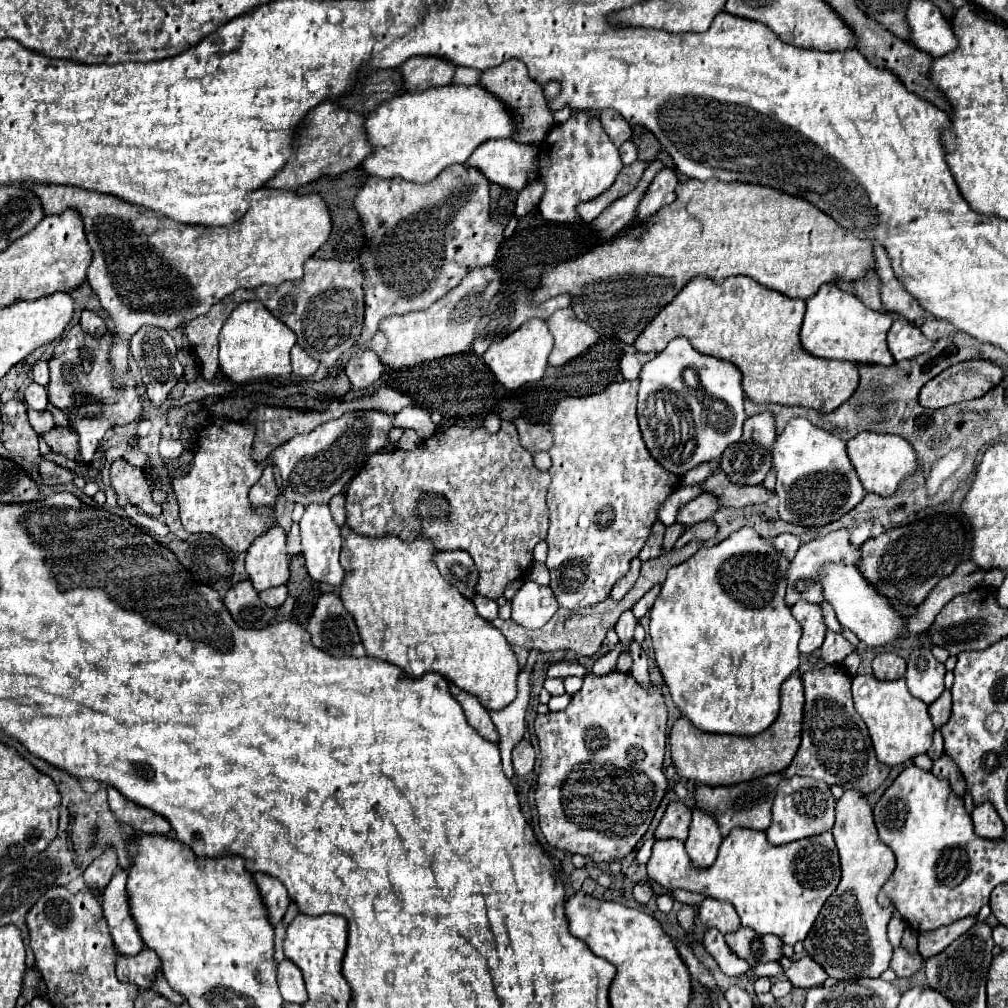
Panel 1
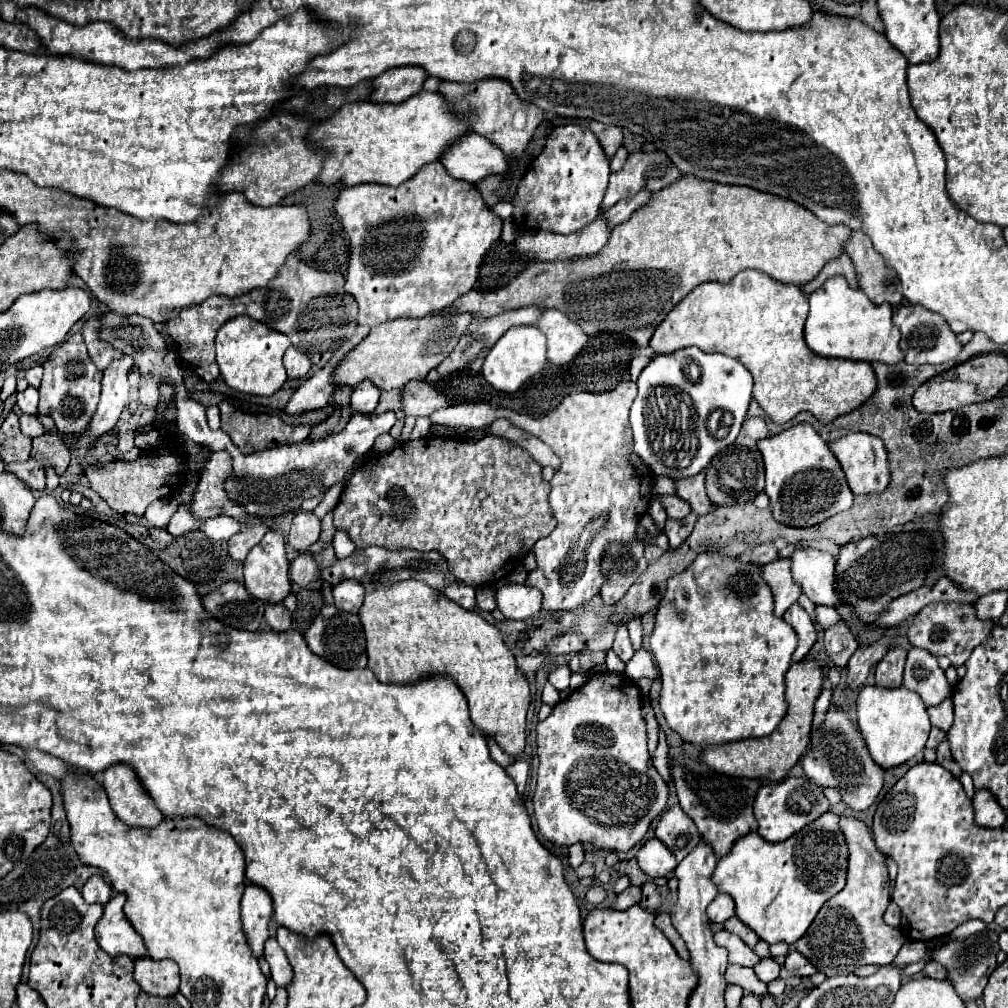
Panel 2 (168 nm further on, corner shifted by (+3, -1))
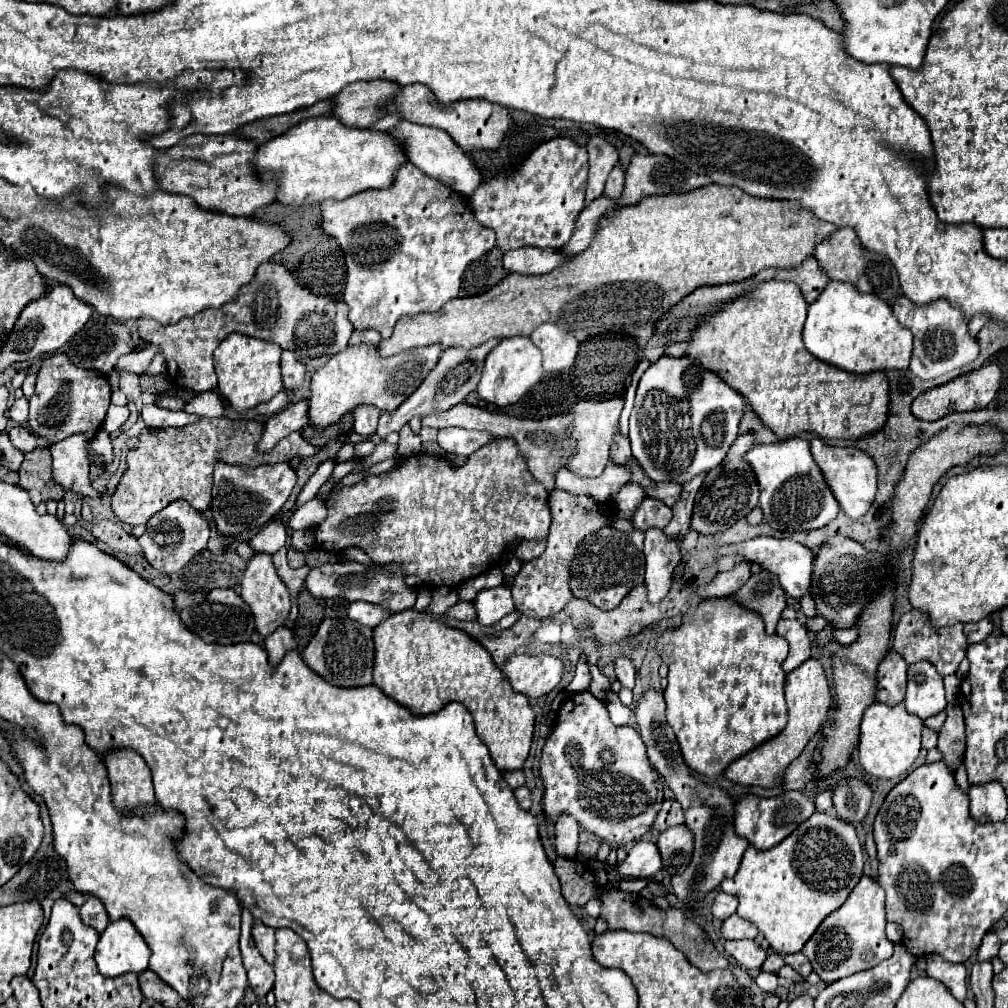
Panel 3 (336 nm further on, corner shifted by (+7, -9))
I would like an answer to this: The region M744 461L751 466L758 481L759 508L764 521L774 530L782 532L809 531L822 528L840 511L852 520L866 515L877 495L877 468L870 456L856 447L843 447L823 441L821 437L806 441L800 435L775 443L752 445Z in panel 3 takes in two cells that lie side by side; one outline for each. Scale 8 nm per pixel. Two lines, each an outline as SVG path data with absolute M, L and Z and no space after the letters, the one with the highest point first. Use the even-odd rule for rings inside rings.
M804 436L752 445L743 459L754 471L758 481L759 508L764 521L772 529L782 532L817 530L828 525L840 513L838 501L824 480Z
M821 437L809 441L812 457L820 467L820 472L838 501L840 511L852 520L866 515L877 495L877 468L870 456L856 447L843 447L823 441Z

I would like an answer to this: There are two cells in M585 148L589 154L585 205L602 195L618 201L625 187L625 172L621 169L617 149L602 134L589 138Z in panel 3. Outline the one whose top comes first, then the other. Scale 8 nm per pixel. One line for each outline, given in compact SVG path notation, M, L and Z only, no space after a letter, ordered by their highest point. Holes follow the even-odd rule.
M602 134L589 138L585 148L589 154L589 176L585 192L587 206L604 195L608 175L619 163L619 155L617 149Z
M618 163L608 175L608 179L604 188L604 195L616 202L622 197L624 187L625 172L622 171L620 163Z

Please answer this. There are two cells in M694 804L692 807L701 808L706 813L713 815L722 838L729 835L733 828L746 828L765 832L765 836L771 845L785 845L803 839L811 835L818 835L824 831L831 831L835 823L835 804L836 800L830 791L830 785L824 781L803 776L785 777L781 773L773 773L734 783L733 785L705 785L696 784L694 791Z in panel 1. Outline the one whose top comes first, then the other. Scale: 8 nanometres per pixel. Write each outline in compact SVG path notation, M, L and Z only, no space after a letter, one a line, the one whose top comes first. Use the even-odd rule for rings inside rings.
M773 773L733 785L696 784L693 795L695 802L692 807L701 808L713 815L722 838L727 837L733 828L739 827L764 832L770 825L771 805L773 805L775 792L782 777L784 774Z
M803 776L782 777L773 805L771 821L765 836L771 845L785 845L824 831L831 831L835 823L836 800L830 791L830 785L824 781Z

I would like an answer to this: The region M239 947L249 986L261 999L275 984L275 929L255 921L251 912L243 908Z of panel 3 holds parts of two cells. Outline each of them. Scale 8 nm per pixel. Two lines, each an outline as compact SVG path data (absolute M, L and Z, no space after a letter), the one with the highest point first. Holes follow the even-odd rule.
M243 908L241 915L241 935L239 947L245 970L247 981L258 998L263 998L273 990L275 984L275 973L273 964L266 961L257 950L254 943L251 929L254 924L254 917L247 908Z
M254 921L251 933L257 950L262 954L262 957L270 964L274 964L275 929L266 927L262 922Z

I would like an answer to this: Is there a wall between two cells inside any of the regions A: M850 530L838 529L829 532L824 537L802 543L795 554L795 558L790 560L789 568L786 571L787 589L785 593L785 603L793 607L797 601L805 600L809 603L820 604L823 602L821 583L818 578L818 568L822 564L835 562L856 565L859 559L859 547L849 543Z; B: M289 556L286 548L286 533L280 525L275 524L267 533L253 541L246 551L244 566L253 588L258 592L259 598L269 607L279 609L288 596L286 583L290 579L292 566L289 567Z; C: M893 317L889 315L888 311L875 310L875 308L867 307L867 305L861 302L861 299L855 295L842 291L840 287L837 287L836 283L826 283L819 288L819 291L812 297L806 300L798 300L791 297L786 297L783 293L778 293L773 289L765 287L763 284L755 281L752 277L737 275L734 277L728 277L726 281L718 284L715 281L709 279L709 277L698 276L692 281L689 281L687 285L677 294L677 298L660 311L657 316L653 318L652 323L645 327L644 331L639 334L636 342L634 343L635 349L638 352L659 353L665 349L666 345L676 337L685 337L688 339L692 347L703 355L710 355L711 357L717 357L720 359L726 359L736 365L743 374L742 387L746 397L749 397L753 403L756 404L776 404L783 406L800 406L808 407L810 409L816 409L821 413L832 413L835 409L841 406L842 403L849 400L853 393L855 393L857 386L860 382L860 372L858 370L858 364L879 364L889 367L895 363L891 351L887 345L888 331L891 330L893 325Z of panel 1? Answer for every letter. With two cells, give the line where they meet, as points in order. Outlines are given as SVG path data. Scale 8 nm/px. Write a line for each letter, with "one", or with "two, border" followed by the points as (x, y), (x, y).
A: one
B: two, border (285, 585), (272, 586), (258, 592)
C: two, border (806, 300), (799, 332), (799, 343), (814, 356), (850, 360), (857, 364)

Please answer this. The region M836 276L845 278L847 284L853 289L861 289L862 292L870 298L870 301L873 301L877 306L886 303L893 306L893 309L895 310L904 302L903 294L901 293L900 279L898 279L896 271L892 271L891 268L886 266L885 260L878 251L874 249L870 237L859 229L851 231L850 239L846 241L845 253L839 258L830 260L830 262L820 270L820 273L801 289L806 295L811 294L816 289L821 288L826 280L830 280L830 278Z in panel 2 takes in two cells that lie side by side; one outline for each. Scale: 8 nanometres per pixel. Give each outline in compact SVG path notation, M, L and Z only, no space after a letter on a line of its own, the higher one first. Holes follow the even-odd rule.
M857 229L851 231L850 239L846 241L845 254L850 256L858 276L859 289L877 306L890 304L898 309L904 302L901 293L900 279L896 271L885 264L870 237Z
M845 253L839 258L830 260L830 262L820 270L820 273L801 289L806 295L811 294L816 289L821 288L826 280L830 280L830 278L836 276L842 276L853 289L859 289L858 276L856 275L854 264L850 256Z

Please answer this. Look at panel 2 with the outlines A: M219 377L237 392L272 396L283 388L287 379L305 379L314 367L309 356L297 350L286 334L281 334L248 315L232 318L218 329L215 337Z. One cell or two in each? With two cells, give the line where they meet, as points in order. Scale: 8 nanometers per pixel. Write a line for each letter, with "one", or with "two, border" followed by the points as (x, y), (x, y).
A: two, border (291, 345), (282, 356), (282, 363), (288, 378)

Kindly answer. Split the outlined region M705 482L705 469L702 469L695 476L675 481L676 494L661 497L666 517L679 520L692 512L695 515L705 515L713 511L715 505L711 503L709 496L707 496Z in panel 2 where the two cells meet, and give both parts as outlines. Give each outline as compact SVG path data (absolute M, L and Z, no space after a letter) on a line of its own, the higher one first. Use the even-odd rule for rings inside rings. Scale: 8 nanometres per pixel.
M702 469L699 474L689 476L683 480L675 481L675 491L677 496L690 503L691 511L695 515L705 515L715 509L711 503L706 490L706 470Z
M677 494L662 496L661 503L665 508L666 517L670 517L673 520L682 519L692 513L690 503L687 503Z

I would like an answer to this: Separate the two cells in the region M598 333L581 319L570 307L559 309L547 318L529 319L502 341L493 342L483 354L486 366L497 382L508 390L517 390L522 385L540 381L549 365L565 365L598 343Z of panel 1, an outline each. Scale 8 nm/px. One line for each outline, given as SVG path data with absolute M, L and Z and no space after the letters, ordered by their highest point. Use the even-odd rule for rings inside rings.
M570 307L559 309L546 320L554 337L554 347L549 355L549 365L565 365L598 343L598 333L581 319Z
M532 318L502 341L493 342L483 354L486 366L492 371L497 382L508 390L517 390L522 385L540 381L545 376L548 358L554 347L554 337L546 320Z

